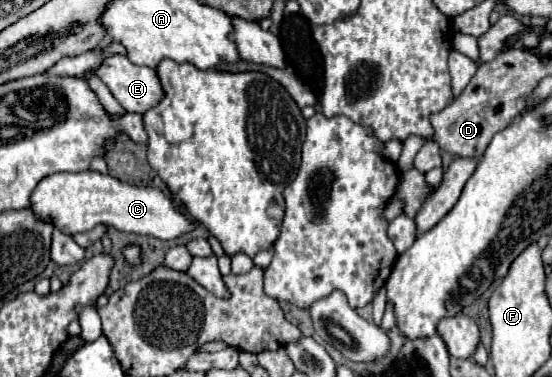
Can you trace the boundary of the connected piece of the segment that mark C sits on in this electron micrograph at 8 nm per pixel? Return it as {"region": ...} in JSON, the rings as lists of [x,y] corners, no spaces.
{"region":[[[93,170],[45,176],[31,194],[29,210],[37,220],[51,222],[65,234],[77,234],[91,230],[97,224],[105,224],[123,232],[149,234],[159,240],[173,240],[195,226],[185,214],[175,210],[173,202],[163,196],[161,190],[123,184],[109,174],[99,174]]]}

